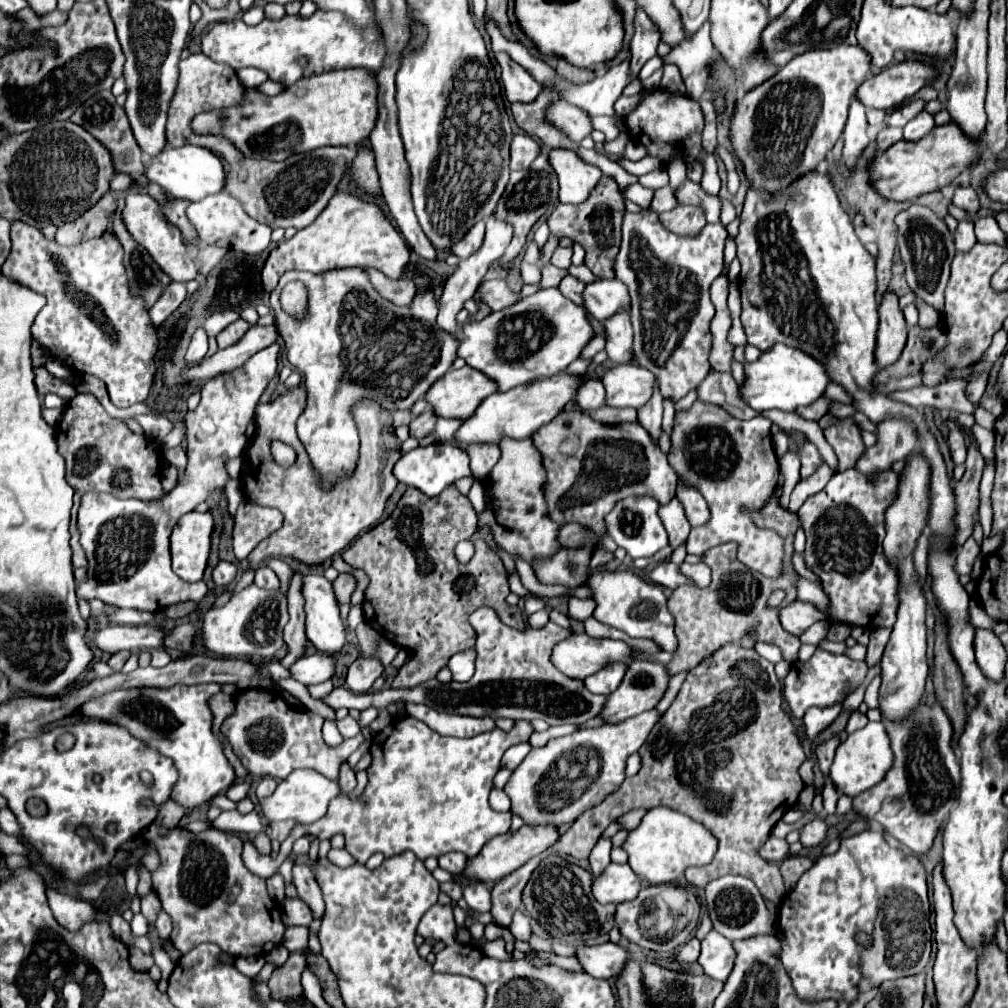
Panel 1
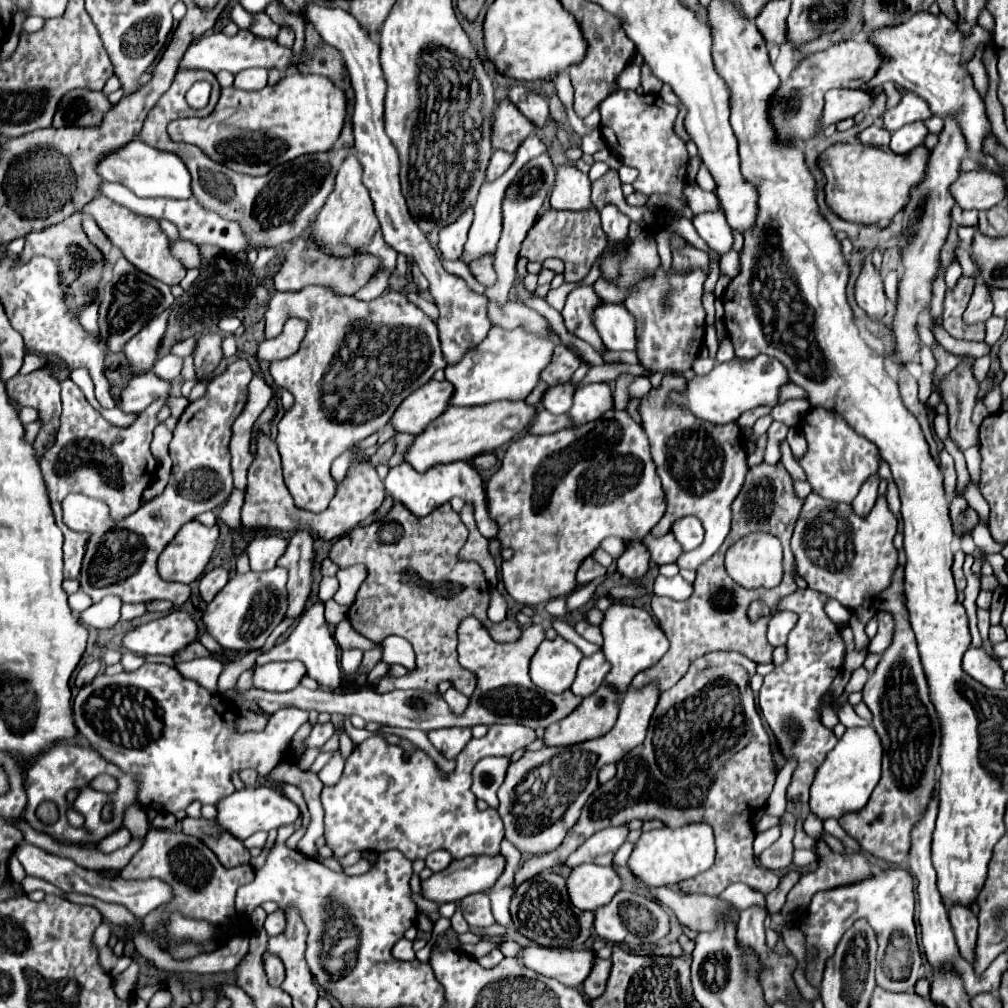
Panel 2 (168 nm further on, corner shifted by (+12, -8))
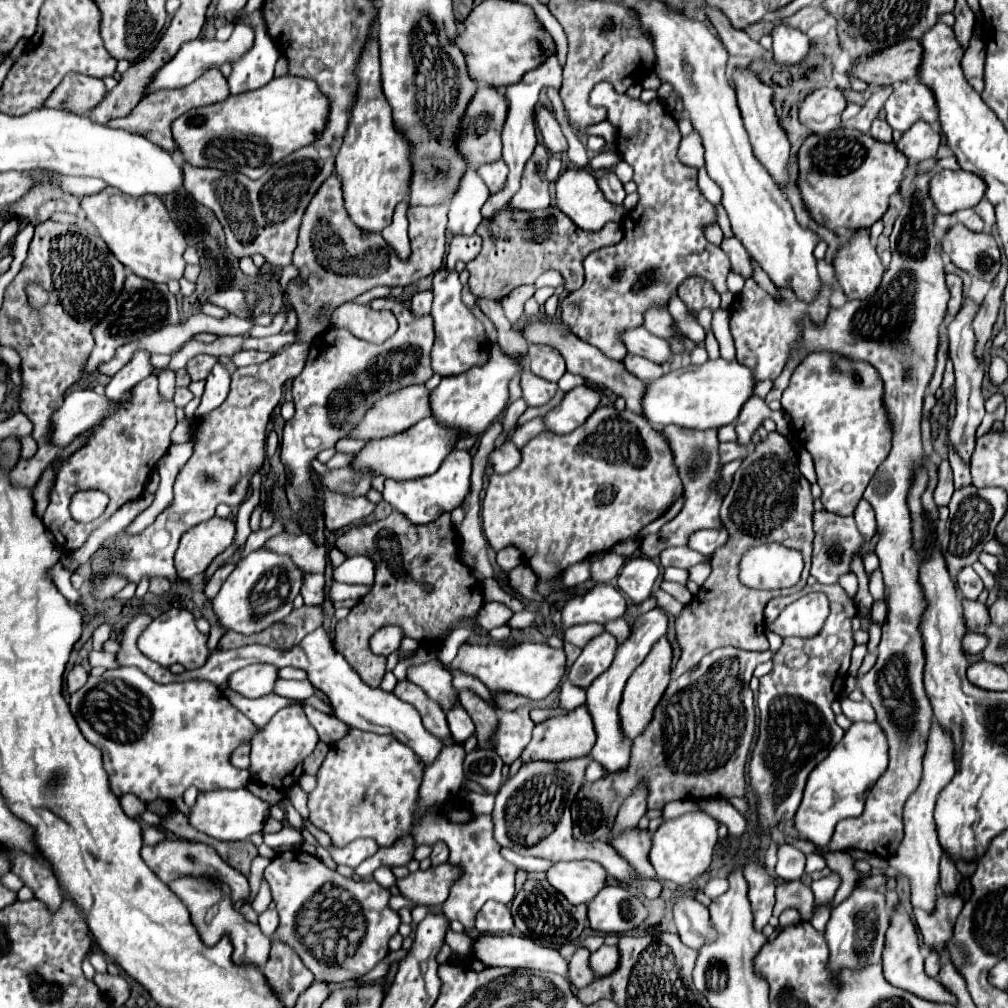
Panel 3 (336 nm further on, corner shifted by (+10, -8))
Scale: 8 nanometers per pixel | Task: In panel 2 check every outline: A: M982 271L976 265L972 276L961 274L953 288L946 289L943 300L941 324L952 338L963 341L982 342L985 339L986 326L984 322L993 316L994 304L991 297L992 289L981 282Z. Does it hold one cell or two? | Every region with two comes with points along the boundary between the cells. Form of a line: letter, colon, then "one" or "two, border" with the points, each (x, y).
A: two, border (980, 281), (973, 287), (971, 296), (962, 313), (962, 318), (968, 324), (983, 323)

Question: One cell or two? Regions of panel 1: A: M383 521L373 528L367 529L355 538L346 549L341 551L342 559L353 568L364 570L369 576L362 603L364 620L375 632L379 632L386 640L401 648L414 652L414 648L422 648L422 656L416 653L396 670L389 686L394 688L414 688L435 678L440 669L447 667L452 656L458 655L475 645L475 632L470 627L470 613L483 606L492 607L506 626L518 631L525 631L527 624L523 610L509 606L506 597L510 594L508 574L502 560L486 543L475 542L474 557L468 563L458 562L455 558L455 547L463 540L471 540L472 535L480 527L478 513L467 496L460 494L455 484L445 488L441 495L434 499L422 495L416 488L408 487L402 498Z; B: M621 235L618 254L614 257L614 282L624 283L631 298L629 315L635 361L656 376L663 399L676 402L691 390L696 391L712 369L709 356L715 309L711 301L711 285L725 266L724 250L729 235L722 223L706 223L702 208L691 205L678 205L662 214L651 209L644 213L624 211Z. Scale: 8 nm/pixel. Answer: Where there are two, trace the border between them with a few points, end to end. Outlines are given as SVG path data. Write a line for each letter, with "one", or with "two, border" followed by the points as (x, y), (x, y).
A: one
B: two, border (658, 214), (657, 218), (661, 224), (678, 235), (696, 235), (707, 223)

